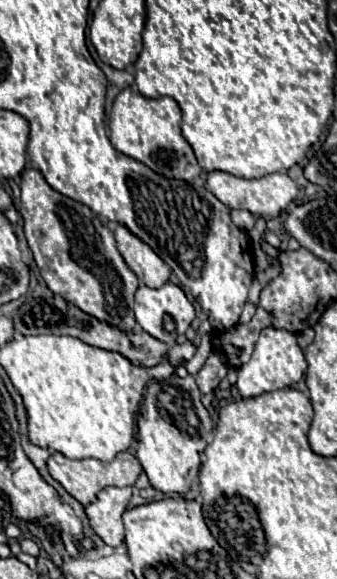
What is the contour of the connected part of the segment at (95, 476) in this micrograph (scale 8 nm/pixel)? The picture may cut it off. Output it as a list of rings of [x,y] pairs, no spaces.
[[[50,451],[50,459],[48,459],[48,471],[50,475],[76,499],[80,501],[84,507],[90,505],[92,501],[96,501],[96,495],[104,489],[104,487],[128,487],[128,485],[134,485],[138,475],[142,473],[142,465],[140,461],[128,453],[128,451],[122,451],[116,455],[114,461],[110,463],[104,463],[104,461],[98,461],[98,459],[80,459],[80,461],[72,461],[68,457],[64,457],[62,453],[58,451]]]

